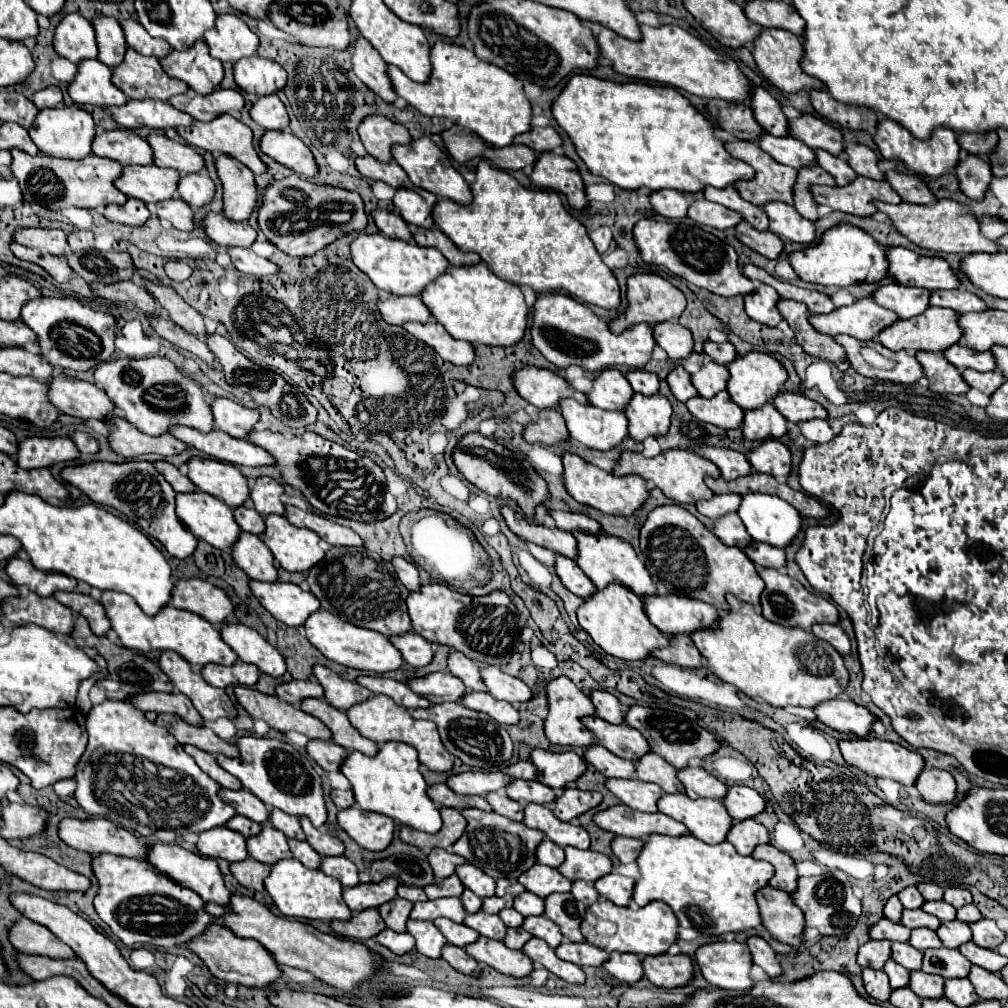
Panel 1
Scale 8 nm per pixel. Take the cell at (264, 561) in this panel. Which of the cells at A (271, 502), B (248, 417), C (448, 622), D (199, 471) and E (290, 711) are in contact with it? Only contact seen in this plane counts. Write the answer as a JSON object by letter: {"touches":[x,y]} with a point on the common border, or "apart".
{"A":"apart","B":"apart","C":"apart","D":"apart","E":"apart"}

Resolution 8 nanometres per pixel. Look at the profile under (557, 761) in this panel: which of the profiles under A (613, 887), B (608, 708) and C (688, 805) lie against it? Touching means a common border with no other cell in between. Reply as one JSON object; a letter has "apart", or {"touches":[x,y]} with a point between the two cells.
{"A":"apart","B":"apart","C":"apart"}

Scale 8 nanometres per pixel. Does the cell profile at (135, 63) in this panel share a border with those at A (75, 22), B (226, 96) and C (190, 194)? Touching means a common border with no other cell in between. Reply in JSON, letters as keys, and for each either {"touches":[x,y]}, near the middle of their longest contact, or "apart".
{"A":"apart","B":{"touches":[178,94]},"C":"apart"}

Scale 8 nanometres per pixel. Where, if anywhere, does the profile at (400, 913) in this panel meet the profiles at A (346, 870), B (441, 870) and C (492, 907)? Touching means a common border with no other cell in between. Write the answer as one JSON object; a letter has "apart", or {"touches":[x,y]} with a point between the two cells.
{"A":"apart","B":"apart","C":"apart"}

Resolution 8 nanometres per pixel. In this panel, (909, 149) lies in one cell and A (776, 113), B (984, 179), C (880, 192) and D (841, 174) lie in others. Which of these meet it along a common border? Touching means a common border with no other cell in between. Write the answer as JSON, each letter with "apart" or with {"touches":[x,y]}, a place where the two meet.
{"A":"apart","B":{"touches":[958,161]},"C":"apart","D":"apart"}

